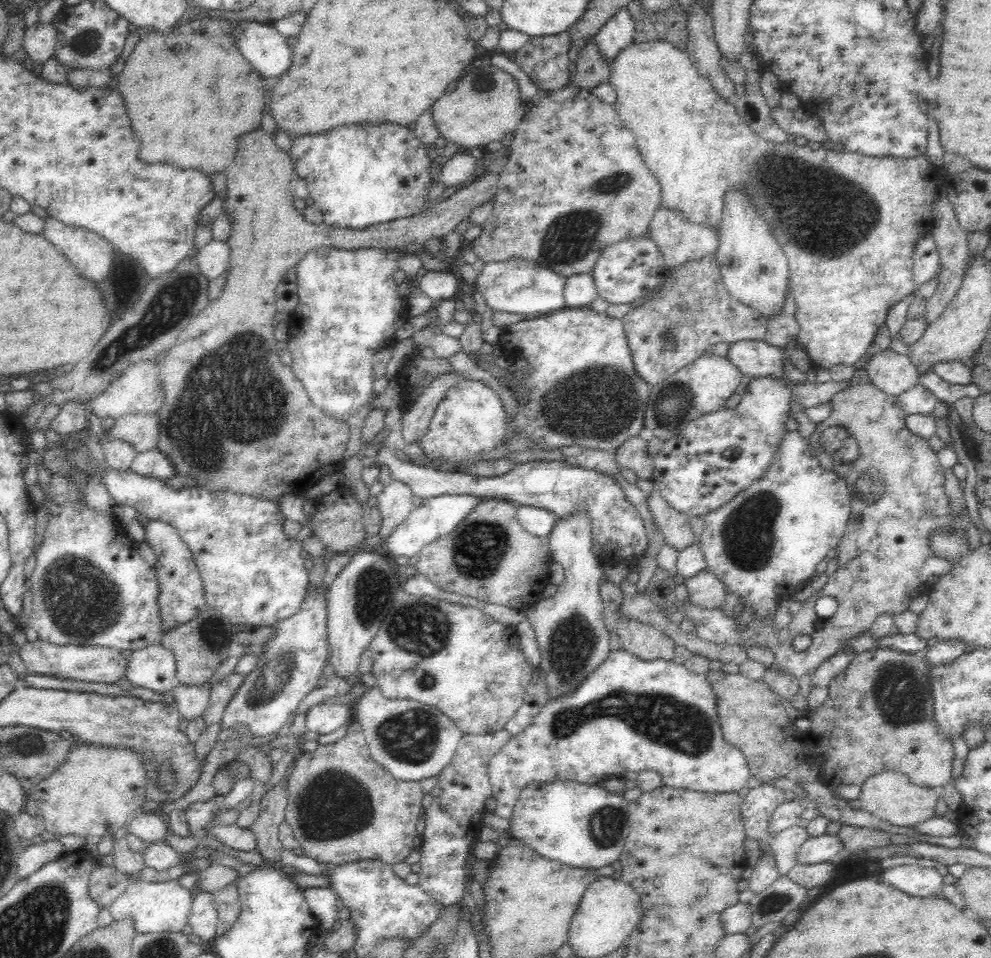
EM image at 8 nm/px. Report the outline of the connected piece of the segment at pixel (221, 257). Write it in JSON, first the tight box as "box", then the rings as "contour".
{"box":[196,240,230,281],"contour":[[[212,240],[196,254],[200,273],[209,281],[220,278],[229,268],[230,248],[226,241]]]}

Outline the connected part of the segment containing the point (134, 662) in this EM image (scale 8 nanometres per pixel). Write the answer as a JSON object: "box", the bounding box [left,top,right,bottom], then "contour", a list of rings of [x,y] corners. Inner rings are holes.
{"box":[124,643,178,695],"contour":[[[160,643],[132,651],[126,662],[124,677],[134,687],[150,689],[158,695],[171,693],[178,685],[174,655]]]}

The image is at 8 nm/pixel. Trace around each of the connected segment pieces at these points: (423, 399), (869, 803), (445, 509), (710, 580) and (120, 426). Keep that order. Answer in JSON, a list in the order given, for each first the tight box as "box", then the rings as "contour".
[{"box":[402,370,466,444],"contour":[[[455,370],[438,374],[430,380],[430,384],[423,390],[418,400],[412,404],[409,411],[403,413],[402,434],[408,444],[417,442],[426,434],[433,411],[440,404],[447,390],[450,390],[460,379],[466,379],[464,374]]]},{"box":[861,771,939,828],"contour":[[[885,771],[868,777],[861,786],[861,808],[896,827],[913,828],[936,817],[939,792],[929,786],[918,786],[902,773]]]},{"box":[384,495,482,560],"contour":[[[448,495],[424,499],[419,506],[409,512],[409,515],[391,532],[385,540],[384,549],[389,557],[406,556],[413,560],[424,546],[434,542],[438,537],[450,534],[464,518],[466,514],[482,498],[468,495]]]},{"box":[685,569,727,608],"contour":[[[708,569],[685,579],[689,599],[700,608],[716,608],[724,602],[727,590],[724,583]]]},{"box":[106,413,159,454],"contour":[[[136,413],[121,416],[106,433],[108,441],[120,439],[130,443],[136,450],[136,454],[154,449],[159,439],[158,415],[157,413]]]}]

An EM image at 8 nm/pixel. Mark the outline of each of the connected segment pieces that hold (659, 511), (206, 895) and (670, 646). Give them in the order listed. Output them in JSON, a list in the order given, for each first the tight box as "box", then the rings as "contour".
[{"box":[646,488,698,551],"contour":[[[655,488],[647,494],[646,504],[654,523],[662,531],[665,544],[670,544],[680,551],[698,541],[690,527],[691,516],[672,508],[666,499],[662,498],[658,489]]]},{"box":[187,891,217,941],"contour":[[[200,891],[191,904],[187,918],[193,934],[200,936],[203,941],[212,940],[216,934],[217,908],[211,892]]]},{"box":[600,579,676,661],"contour":[[[605,579],[600,587],[600,592],[605,606],[603,617],[606,629],[608,629],[610,636],[616,635],[620,638],[624,651],[628,651],[628,653],[636,655],[636,657],[644,659],[644,661],[657,658],[671,661],[674,658],[676,644],[665,632],[651,624],[640,622],[635,618],[627,618],[625,614],[622,614],[621,606],[625,597],[618,585]]]}]

